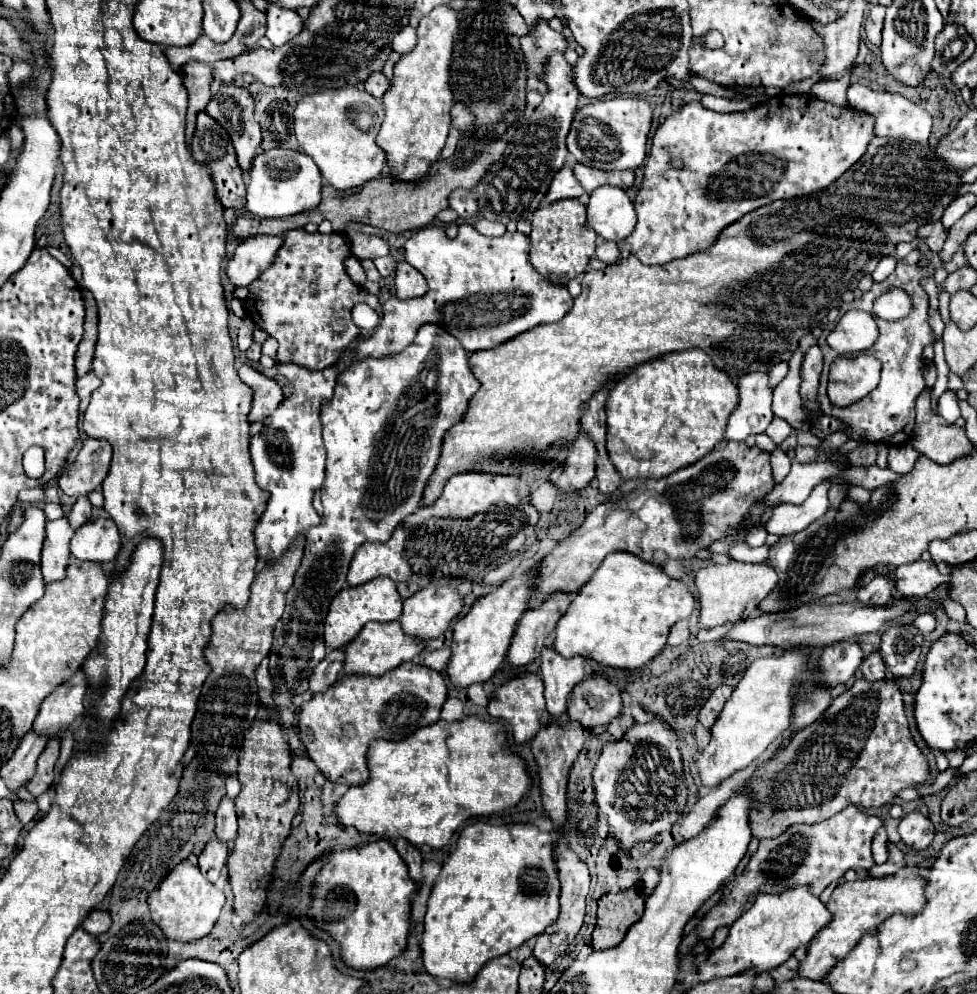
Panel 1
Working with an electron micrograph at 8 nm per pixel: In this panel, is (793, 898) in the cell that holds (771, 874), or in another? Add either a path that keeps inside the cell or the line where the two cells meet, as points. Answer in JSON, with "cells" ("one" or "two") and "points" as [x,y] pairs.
{"cells":"two","points":[[730,928],[736,922],[736,919],[739,919],[750,909],[758,893],[780,894],[788,889],[799,886],[810,886],[811,892],[819,896]]}

